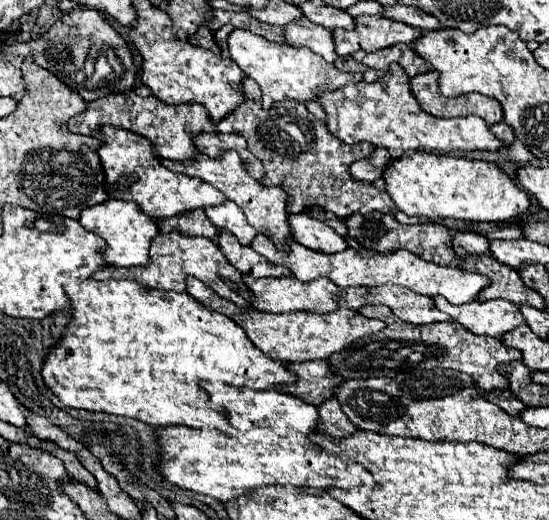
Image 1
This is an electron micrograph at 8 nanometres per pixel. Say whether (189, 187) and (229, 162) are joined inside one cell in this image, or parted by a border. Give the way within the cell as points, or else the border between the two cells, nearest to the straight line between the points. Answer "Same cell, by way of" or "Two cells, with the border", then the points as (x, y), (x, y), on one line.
Two cells, with the border (162, 159), (161, 164), (167, 170), (200, 178), (203, 182), (209, 183), (217, 188), (217, 190), (220, 190), (228, 199)

